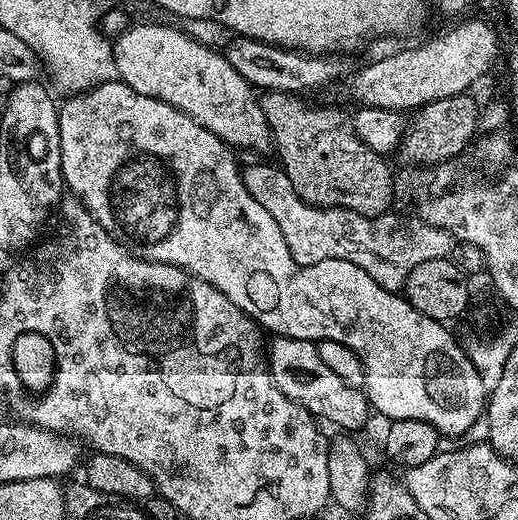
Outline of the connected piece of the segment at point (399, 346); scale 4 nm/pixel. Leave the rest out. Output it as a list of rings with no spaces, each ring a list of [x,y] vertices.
[[[120,79],[106,81],[95,89],[87,89],[85,93],[67,96],[65,100],[66,102],[62,101],[58,105],[62,180],[65,188],[84,203],[86,210],[94,216],[96,223],[100,223],[100,227],[104,227],[104,231],[108,231],[117,241],[121,241],[130,252],[138,257],[145,257],[147,261],[175,265],[212,283],[216,291],[228,295],[228,299],[232,299],[232,303],[236,303],[240,311],[244,311],[252,320],[258,322],[263,330],[271,329],[271,334],[315,343],[319,341],[344,343],[344,347],[356,351],[356,355],[362,360],[366,376],[364,392],[370,400],[371,410],[375,414],[383,413],[390,421],[420,419],[422,423],[432,423],[432,427],[436,427],[436,431],[443,438],[458,439],[466,434],[477,420],[484,417],[484,408],[488,403],[488,388],[483,384],[476,367],[470,362],[467,350],[462,345],[458,346],[457,339],[446,330],[449,328],[441,321],[428,319],[428,315],[420,315],[420,311],[416,311],[416,307],[412,307],[412,303],[408,303],[405,296],[380,287],[380,283],[376,283],[376,279],[372,279],[368,271],[356,267],[356,263],[348,263],[348,259],[324,259],[324,263],[315,265],[296,263],[296,259],[292,259],[292,251],[288,251],[288,243],[284,241],[284,234],[280,231],[276,219],[272,219],[272,215],[268,215],[268,210],[252,197],[248,187],[244,187],[240,164],[238,165],[237,159],[234,158],[235,150],[224,144],[216,135],[212,135],[208,127],[196,123],[196,119],[192,119],[184,111],[160,99],[132,91],[132,87],[128,87]]]

